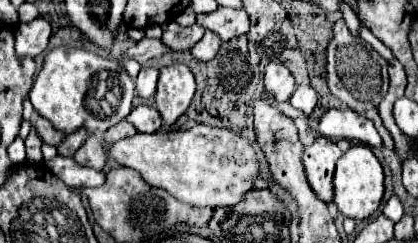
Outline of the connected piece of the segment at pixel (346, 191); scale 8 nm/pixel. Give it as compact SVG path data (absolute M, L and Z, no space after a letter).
M352 145L336 163L334 203L338 211L350 219L364 221L380 207L382 195L384 195L384 171L382 171L380 161L374 157L370 147Z

